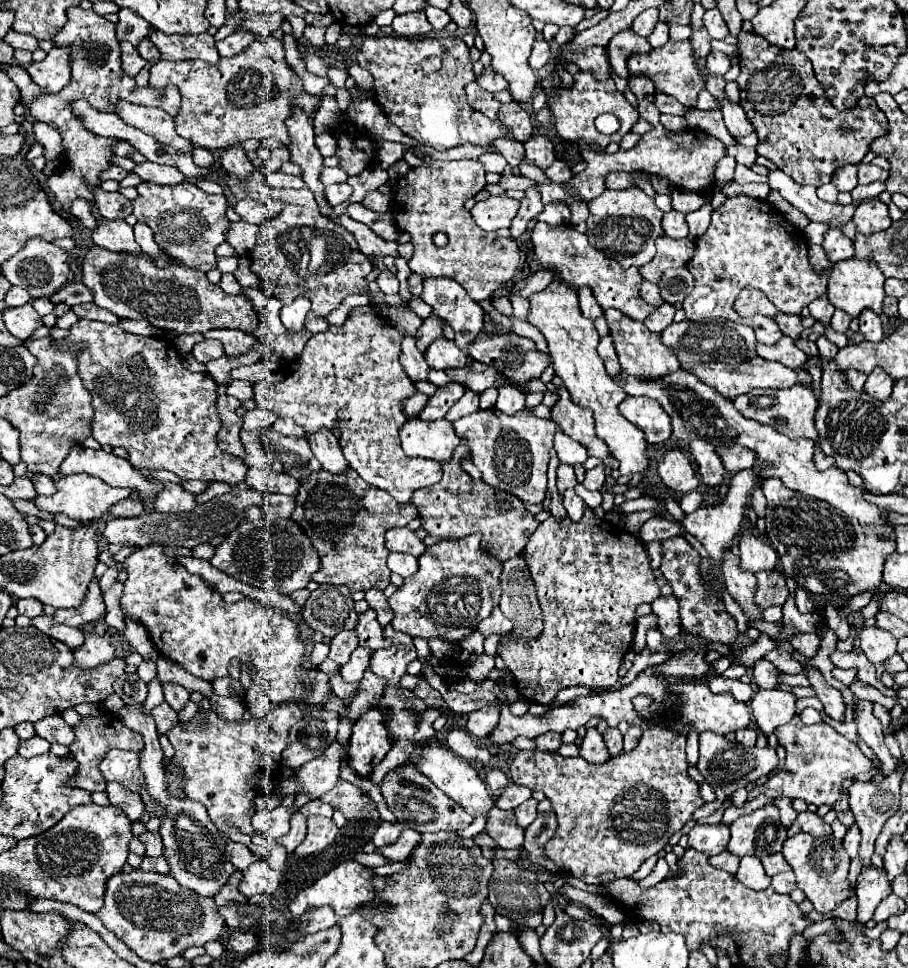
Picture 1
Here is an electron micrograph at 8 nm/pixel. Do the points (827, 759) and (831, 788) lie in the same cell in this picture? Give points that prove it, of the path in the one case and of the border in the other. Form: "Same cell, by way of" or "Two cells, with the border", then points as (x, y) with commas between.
Same cell, by way of (824, 775)

